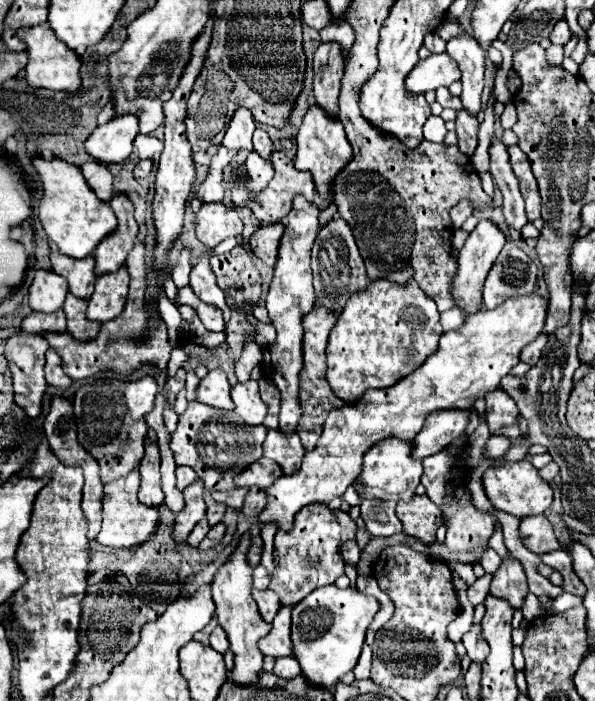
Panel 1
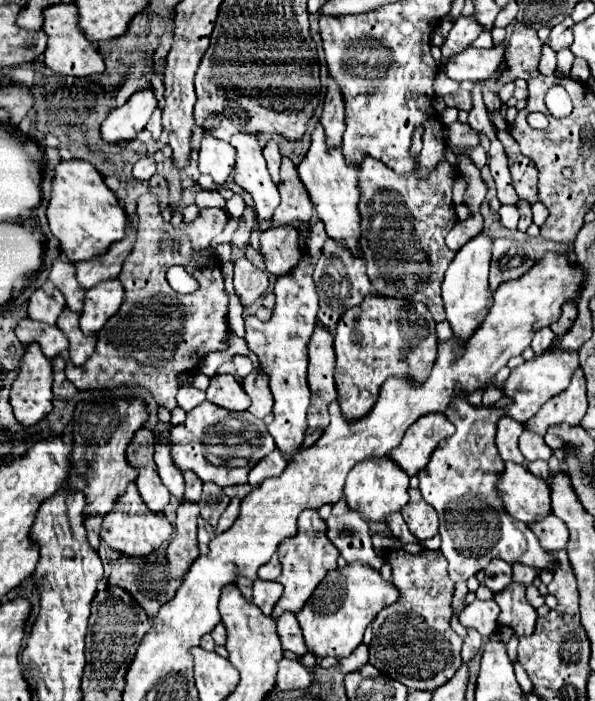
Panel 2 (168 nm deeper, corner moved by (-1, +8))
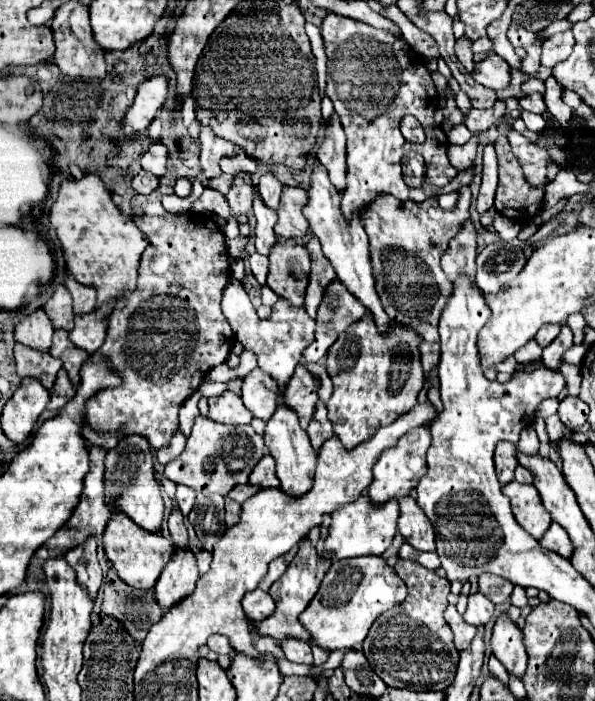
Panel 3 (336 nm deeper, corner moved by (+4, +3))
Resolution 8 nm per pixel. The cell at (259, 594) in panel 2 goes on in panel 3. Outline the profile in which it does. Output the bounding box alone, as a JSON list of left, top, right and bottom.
[242,589,274,621]

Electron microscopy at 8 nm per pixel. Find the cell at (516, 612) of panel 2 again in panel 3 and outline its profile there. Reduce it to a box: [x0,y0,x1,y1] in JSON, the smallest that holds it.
[492,613,526,677]

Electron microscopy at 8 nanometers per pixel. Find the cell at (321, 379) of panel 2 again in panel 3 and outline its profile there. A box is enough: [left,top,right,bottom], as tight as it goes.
[284,363,320,427]

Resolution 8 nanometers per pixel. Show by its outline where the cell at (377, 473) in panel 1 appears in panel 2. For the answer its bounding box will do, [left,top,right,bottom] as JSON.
[343,456,409,522]

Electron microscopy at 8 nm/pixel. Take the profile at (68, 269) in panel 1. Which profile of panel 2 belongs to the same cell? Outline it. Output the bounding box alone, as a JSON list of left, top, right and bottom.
[49,260,85,312]

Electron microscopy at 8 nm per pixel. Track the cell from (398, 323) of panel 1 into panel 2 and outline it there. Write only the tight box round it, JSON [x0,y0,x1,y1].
[335,296,437,422]

